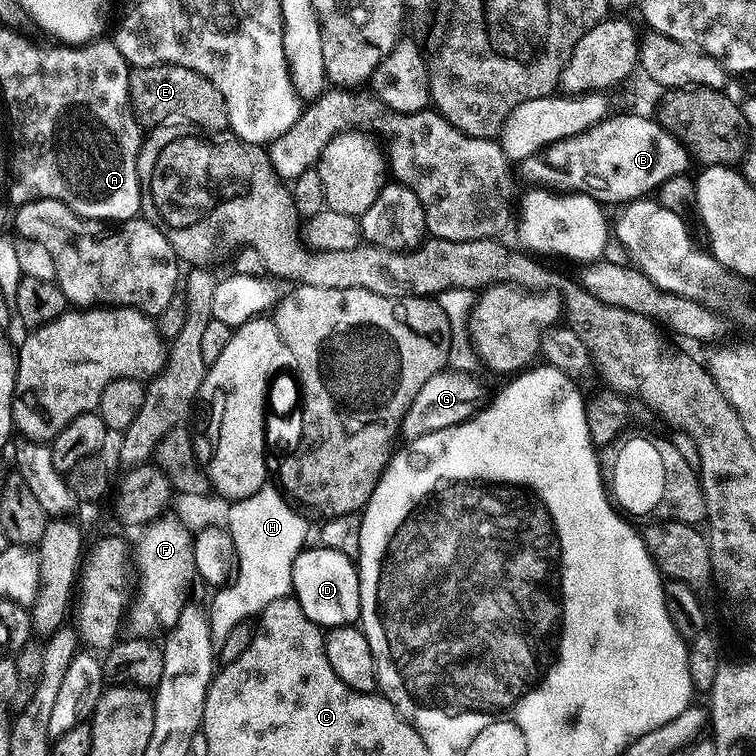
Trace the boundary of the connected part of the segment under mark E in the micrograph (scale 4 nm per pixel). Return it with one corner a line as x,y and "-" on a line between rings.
155,64
145,68
132,68
128,77
132,111
136,113
136,119
141,125
155,126
185,120
188,124
197,124
197,129
209,134
223,132
228,128
226,102
222,94
218,94
214,82
202,78
202,74
186,70
186,66

